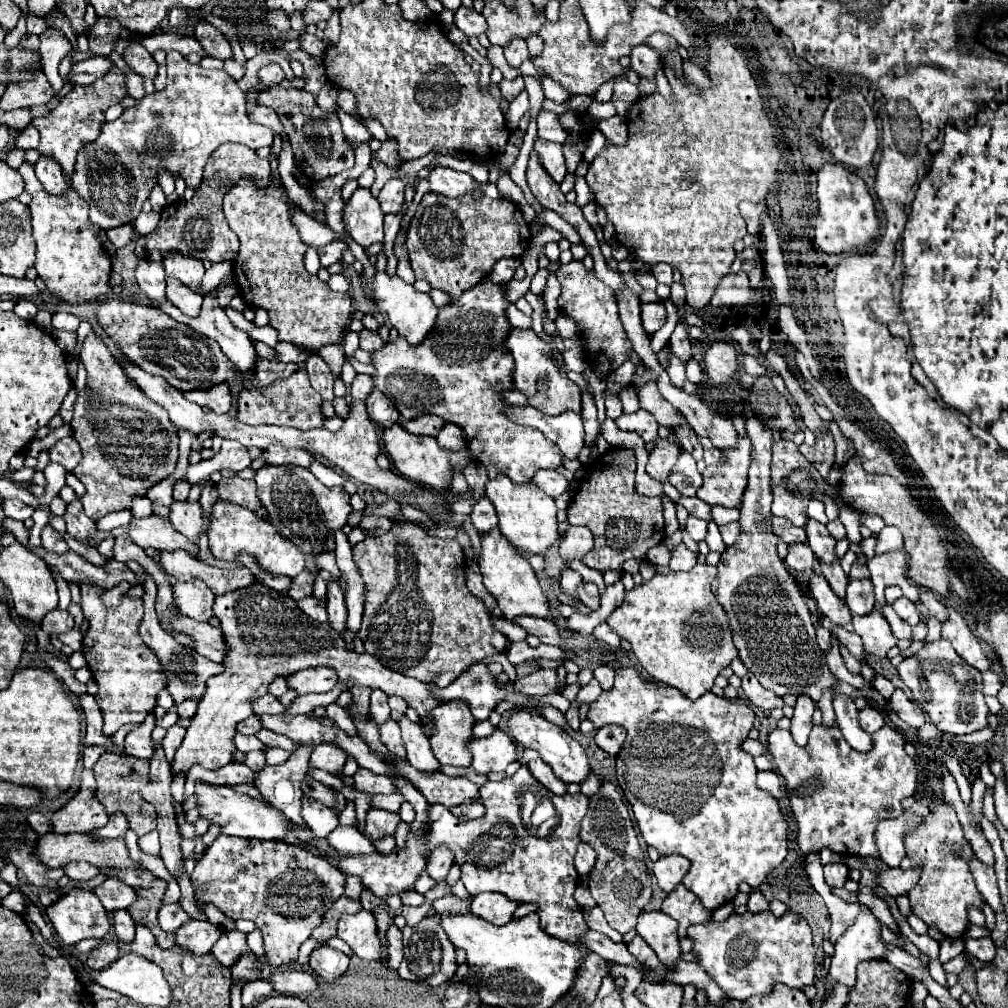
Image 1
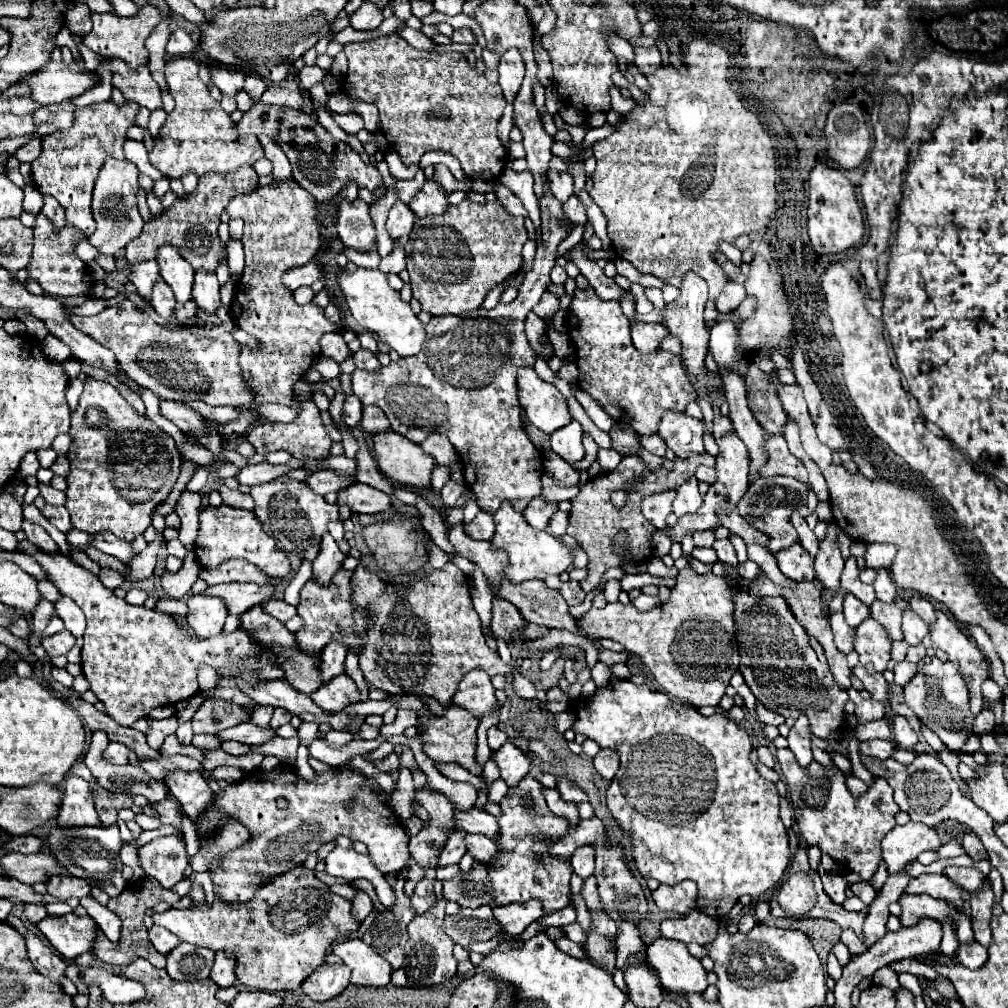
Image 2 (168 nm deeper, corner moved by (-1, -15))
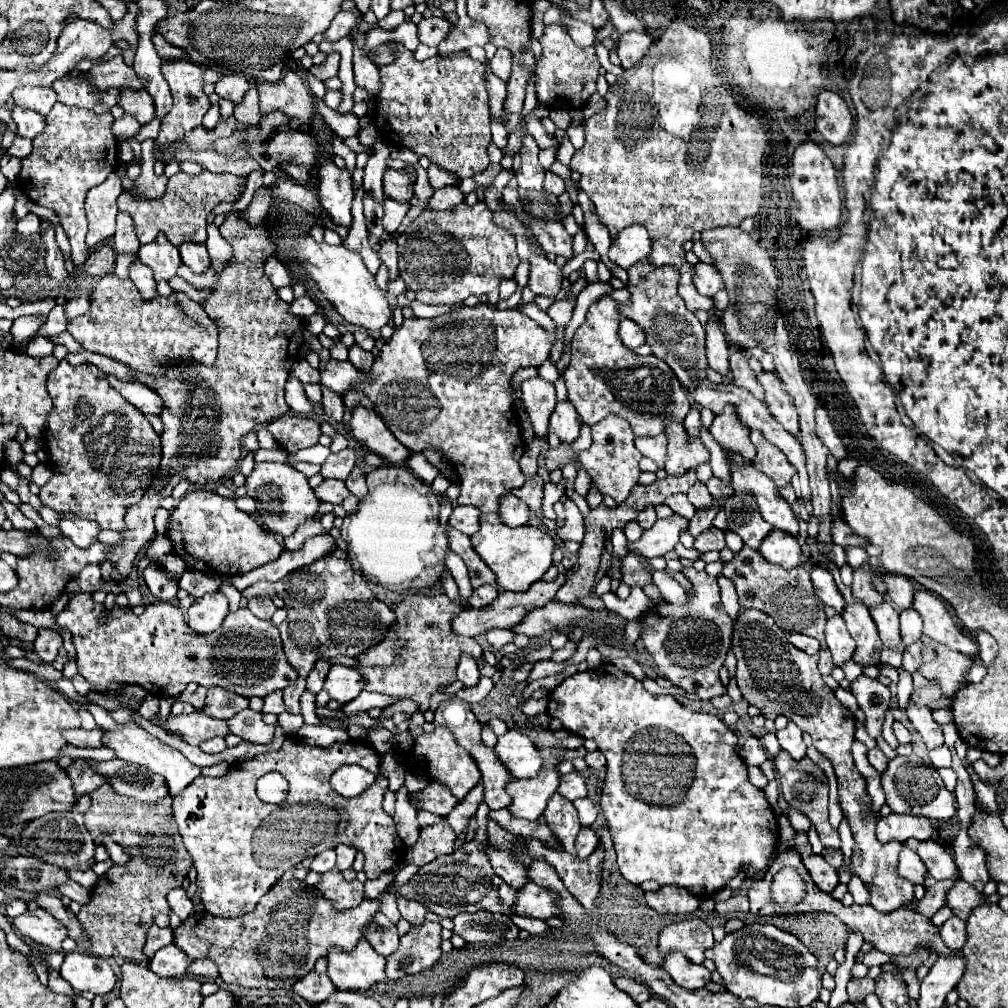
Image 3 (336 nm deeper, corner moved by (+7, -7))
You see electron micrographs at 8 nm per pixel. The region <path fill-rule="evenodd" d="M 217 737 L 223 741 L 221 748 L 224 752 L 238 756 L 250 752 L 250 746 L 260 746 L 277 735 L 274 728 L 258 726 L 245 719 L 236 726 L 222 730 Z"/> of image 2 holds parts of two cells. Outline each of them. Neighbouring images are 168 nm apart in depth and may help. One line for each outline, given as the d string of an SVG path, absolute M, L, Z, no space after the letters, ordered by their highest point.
M245 719L236 726L222 730L217 737L221 741L234 740L250 746L260 746L276 738L277 735L274 728L258 726L258 724Z
M234 740L223 741L222 750L230 755L238 756L241 754L247 754L250 752L250 745L243 744L243 742L238 742Z

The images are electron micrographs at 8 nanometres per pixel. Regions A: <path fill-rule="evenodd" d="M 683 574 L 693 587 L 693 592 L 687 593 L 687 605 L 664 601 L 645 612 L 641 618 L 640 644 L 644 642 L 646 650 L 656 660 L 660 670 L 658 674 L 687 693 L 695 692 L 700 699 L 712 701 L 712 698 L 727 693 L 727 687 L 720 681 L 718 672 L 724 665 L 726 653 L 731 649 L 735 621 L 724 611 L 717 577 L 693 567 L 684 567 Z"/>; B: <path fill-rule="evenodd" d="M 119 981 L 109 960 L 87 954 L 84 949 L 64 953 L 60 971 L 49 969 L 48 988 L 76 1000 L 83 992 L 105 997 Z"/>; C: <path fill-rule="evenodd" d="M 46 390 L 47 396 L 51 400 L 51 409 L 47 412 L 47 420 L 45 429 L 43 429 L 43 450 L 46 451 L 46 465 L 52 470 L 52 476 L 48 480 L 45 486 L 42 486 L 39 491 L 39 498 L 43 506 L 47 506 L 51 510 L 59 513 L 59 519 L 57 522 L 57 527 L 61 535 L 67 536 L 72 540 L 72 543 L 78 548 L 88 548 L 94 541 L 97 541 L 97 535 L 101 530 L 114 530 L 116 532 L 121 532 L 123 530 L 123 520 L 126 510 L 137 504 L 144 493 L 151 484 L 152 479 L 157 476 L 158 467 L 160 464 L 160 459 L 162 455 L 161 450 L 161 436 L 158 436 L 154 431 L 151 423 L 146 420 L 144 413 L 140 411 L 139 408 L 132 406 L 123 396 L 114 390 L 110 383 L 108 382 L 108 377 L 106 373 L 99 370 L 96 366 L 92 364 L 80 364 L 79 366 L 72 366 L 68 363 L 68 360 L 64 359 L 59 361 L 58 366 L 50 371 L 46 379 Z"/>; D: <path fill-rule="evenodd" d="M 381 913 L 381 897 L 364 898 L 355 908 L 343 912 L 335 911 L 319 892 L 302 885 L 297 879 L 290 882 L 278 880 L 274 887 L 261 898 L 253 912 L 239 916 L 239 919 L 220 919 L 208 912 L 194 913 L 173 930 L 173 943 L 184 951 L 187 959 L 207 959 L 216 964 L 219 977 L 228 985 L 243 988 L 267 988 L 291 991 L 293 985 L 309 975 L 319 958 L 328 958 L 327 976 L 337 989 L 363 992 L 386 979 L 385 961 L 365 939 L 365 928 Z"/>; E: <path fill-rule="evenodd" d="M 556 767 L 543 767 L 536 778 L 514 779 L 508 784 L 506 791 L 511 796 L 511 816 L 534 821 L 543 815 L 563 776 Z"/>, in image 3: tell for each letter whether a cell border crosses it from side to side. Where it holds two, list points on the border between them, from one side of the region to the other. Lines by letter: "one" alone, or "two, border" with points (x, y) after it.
A: one
B: two, border (59, 972), (58, 974), (77, 994)
C: two, border (60, 514), (62, 512), (71, 512), (78, 516), (92, 519), (101, 529)
D: two, border (364, 939), (360, 939), (355, 947), (347, 951), (332, 948), (328, 952), (328, 956)
E: one

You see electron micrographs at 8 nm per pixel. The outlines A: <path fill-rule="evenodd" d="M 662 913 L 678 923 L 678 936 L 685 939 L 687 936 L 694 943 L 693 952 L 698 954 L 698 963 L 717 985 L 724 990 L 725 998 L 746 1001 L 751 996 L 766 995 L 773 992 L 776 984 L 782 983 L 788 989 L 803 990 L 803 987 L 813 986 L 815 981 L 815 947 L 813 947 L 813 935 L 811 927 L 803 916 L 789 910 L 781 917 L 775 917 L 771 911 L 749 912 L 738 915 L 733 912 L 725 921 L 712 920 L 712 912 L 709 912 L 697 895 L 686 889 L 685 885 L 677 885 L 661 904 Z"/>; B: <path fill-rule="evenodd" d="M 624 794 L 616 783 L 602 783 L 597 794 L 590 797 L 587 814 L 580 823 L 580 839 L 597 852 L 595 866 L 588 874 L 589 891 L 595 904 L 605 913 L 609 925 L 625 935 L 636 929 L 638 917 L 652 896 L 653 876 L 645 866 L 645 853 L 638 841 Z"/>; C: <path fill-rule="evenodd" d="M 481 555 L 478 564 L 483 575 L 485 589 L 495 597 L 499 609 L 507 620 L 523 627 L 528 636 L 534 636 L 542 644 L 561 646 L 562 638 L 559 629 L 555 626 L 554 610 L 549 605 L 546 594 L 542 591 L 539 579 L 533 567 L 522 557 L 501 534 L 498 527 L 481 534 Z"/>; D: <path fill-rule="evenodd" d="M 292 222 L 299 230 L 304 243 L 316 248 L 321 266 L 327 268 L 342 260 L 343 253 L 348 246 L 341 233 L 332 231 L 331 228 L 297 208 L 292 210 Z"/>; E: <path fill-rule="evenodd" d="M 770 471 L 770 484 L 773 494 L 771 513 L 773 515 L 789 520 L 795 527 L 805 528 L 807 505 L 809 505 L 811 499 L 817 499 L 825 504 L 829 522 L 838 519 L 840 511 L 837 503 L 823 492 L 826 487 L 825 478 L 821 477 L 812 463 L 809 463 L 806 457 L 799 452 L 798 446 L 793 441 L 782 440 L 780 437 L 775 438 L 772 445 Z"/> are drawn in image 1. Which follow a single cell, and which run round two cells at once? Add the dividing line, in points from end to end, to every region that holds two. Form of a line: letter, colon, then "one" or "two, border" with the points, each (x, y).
A: two, border (711, 920), (693, 924), (686, 931), (688, 935)
B: one
C: two, border (511, 619), (518, 614), (531, 614), (547, 618), (553, 622)
D: two, border (344, 239), (332, 240), (316, 249)
E: one

